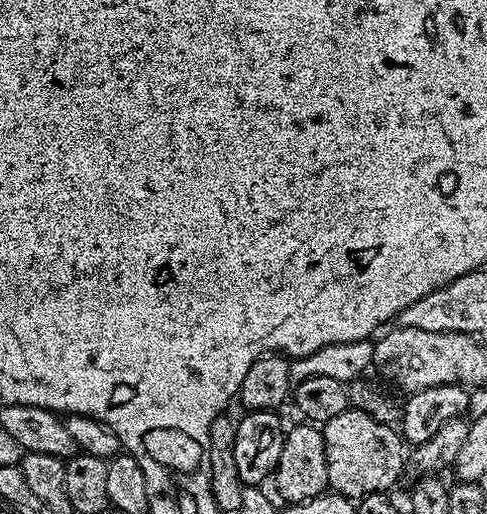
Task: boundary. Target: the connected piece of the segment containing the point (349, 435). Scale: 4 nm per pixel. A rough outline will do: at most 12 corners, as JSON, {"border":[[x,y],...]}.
{"border":[[347,410],[321,425],[337,495],[386,494],[404,472],[391,425]]}

